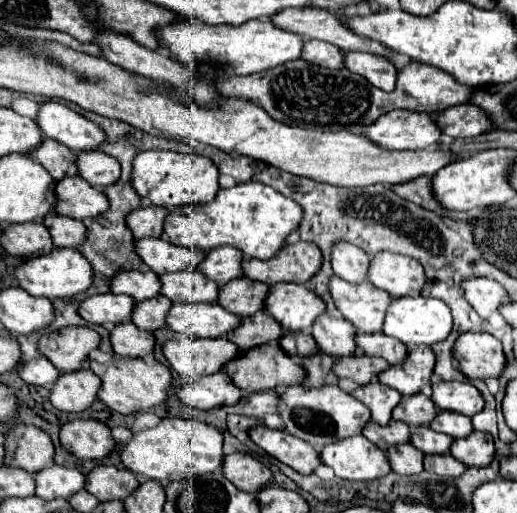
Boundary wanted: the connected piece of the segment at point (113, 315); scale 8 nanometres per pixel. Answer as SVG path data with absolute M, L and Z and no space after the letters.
M115 293L93 295L81 303L79 315L89 323L113 329L119 323L131 321L135 305L137 301L131 295L115 295Z

